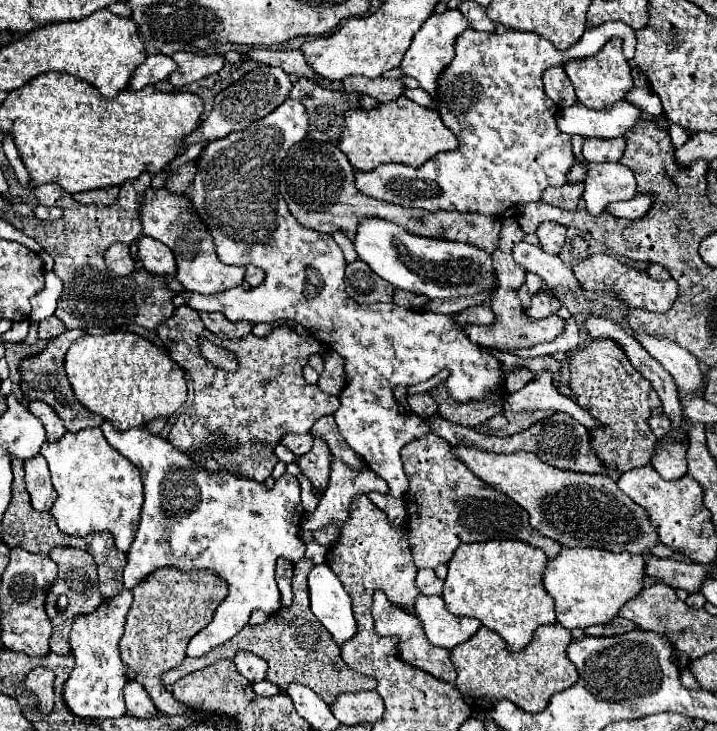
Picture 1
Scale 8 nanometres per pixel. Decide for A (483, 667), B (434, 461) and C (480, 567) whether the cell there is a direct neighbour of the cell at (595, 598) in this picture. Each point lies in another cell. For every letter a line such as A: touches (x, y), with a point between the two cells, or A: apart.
A: touches (563, 626)
B: touches (557, 555)
C: touches (547, 591)

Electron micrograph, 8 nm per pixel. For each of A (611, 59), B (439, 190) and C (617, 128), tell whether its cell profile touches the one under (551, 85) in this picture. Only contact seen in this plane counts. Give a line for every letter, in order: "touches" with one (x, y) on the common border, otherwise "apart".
A: touches (571, 82)
B: touches (544, 86)
C: touches (568, 106)

